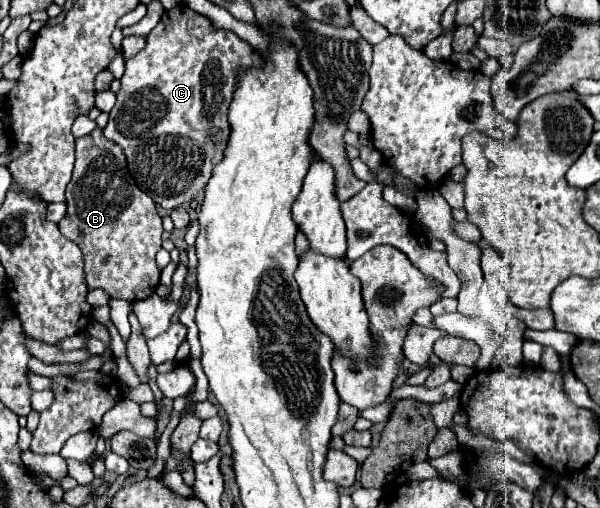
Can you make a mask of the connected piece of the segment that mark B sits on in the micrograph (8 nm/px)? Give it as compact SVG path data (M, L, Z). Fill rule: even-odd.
M97 127L83 139L75 141L77 145L77 161L73 169L73 179L67 185L67 215L59 221L59 229L65 237L75 241L83 251L85 261L85 281L89 289L103 289L111 297L139 301L147 299L155 293L159 285L159 269L155 265L155 253L161 249L163 225L157 213L155 203L149 195L145 195L137 183L133 181L123 149L109 141L103 135L103 129Z

